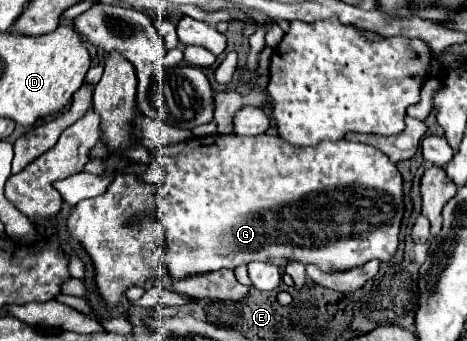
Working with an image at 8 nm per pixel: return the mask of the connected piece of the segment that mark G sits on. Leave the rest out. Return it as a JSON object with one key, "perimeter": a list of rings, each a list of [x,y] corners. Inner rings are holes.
{"perimeter":[[[215,134],[167,144],[151,150],[153,162],[139,176],[157,186],[153,220],[165,228],[163,272],[183,280],[249,262],[271,262],[285,268],[291,260],[315,264],[323,272],[345,272],[369,260],[387,262],[399,248],[399,228],[405,212],[403,178],[397,166],[369,144],[349,140],[317,146],[291,146],[279,136]]]}

